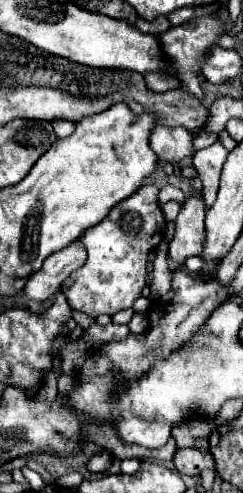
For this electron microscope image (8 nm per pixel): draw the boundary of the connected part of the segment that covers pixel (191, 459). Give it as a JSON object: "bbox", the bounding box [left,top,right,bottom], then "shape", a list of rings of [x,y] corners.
{"bbox":[172,449,212,477],"shape":[[[180,449],[172,459],[178,473],[188,477],[198,477],[204,467],[212,467],[212,455],[200,453],[198,449]]]}

